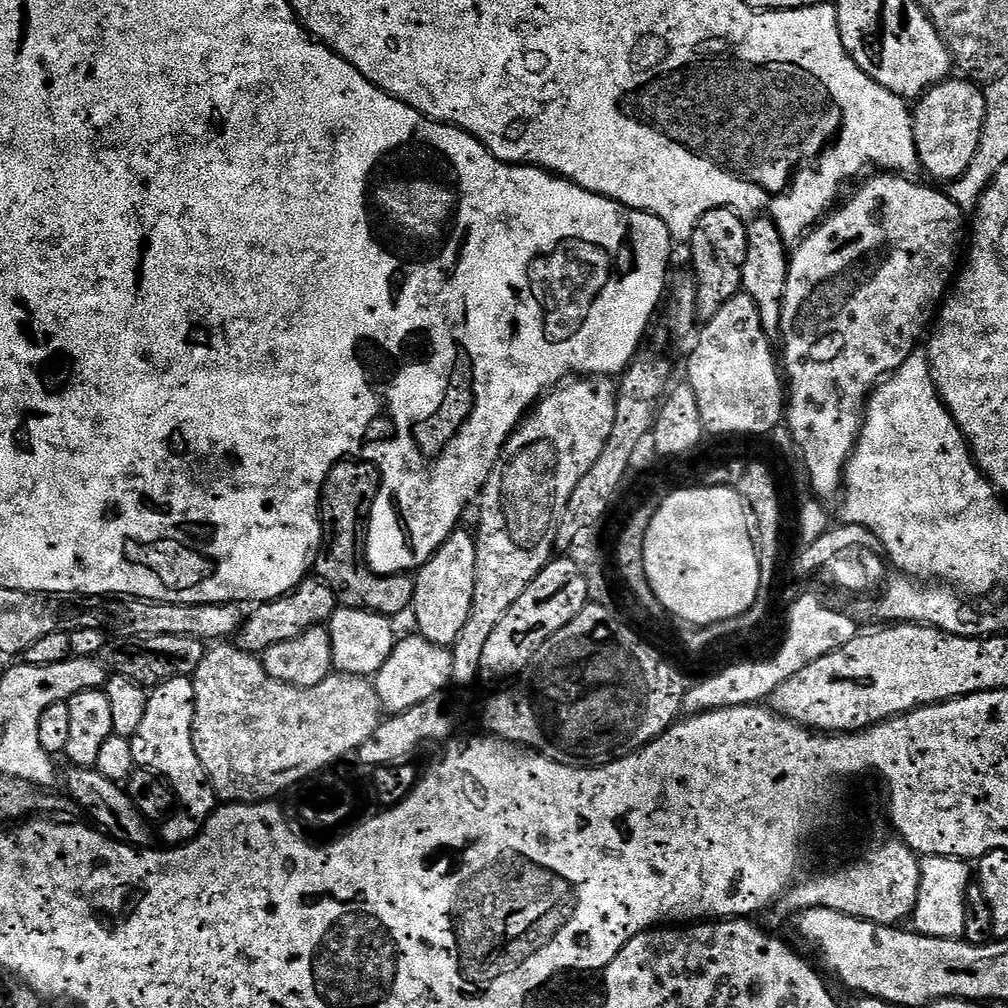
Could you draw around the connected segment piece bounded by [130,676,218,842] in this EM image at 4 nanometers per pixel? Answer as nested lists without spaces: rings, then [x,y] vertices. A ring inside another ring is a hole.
[[[175,676],[151,689],[146,702],[146,715],[138,730],[130,738],[130,755],[133,765],[148,769],[163,777],[175,793],[178,811],[163,821],[164,836],[168,842],[187,842],[199,833],[205,820],[212,815],[218,797],[208,783],[208,775],[198,762],[194,750],[192,727],[194,726],[194,686],[186,676]],[[180,810],[180,813],[179,813]]]

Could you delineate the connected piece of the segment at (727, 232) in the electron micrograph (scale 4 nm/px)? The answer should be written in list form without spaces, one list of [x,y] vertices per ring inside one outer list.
[[[711,208],[702,218],[698,218],[698,226],[690,241],[692,248],[691,275],[696,281],[695,315],[701,321],[714,318],[718,310],[741,291],[742,262],[746,262],[746,230],[745,217],[731,208]]]

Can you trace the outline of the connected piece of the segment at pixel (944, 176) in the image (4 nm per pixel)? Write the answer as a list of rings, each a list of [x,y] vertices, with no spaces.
[[[949,78],[929,88],[915,101],[916,113],[910,116],[920,168],[943,182],[959,180],[964,175],[984,136],[984,92],[967,78],[956,79]]]

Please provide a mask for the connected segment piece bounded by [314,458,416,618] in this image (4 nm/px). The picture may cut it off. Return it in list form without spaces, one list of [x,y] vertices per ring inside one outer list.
[[[345,458],[336,464],[326,478],[324,488],[320,491],[320,528],[324,532],[324,539],[320,542],[320,552],[316,555],[314,565],[315,575],[330,590],[334,590],[337,601],[345,608],[364,608],[368,612],[377,612],[389,618],[397,618],[403,612],[407,613],[412,607],[415,579],[411,575],[379,576],[373,572],[366,559],[366,533],[370,528],[370,517],[376,496],[380,492],[380,472],[371,460],[359,458]]]

